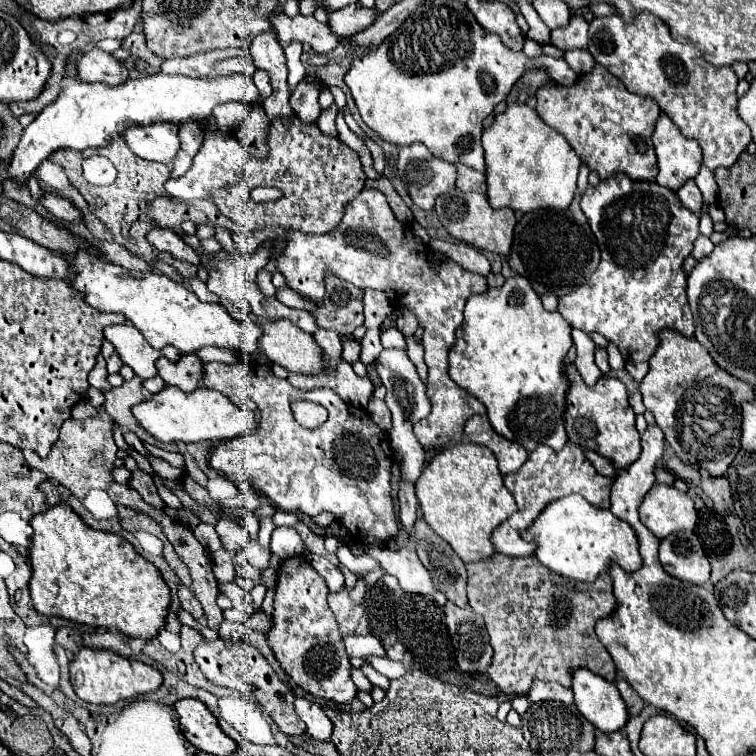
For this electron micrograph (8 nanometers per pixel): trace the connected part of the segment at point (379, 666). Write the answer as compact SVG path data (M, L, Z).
M408 650L404 654L402 661L390 660L386 656L366 656L366 660L370 662L372 668L376 668L380 674L384 674L386 678L394 680L394 678L400 678L409 667L409 654Z

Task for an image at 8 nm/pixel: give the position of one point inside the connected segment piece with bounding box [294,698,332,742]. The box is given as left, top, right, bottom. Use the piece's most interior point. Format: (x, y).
(318, 725)

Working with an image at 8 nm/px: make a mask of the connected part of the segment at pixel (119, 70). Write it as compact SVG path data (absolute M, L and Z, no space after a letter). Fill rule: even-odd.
M92 48L78 60L78 78L82 82L102 82L108 86L120 86L128 80L128 68L114 60L108 52Z

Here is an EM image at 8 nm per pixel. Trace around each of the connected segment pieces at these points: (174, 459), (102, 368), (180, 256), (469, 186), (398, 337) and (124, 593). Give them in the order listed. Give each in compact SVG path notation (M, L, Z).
M144 443L144 446L146 446L146 449L152 454L153 456L162 458L166 462L168 462L170 465L174 467L179 467L183 469L185 474L187 474L187 470L184 463L184 458L181 454L175 453L175 452L168 452L166 450L154 447L148 443Z
M98 356L98 362L96 362L96 366L94 366L94 370L90 372L90 376L88 376L88 382L90 382L90 386L94 386L96 390L100 390L100 392L104 392L106 388L108 388L108 372L106 372L106 362L104 362L104 358L102 356Z
M154 228L148 232L148 242L158 250L158 252L168 252L172 254L176 260L184 260L184 262L192 262L192 264L200 264L198 254L186 246L182 242L182 238L168 228Z
M458 164L458 180L456 180L456 188L462 192L478 192L484 194L486 192L486 182L484 182L484 174L478 170L472 170L464 164Z
M388 328L382 332L382 346L384 348L406 348L404 334L398 328Z
M68 504L36 514L30 524L34 538L28 550L32 564L28 588L36 612L92 628L114 628L124 636L142 640L150 640L160 632L166 624L170 588L128 540L92 530Z

